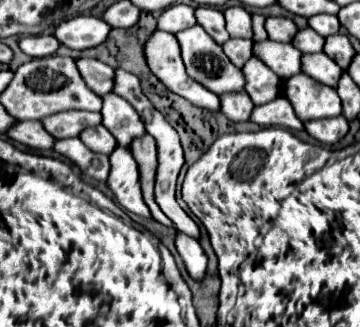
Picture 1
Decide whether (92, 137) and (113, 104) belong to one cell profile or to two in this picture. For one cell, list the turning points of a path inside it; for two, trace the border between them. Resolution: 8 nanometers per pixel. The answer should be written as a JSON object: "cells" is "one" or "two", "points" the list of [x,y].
{"cells":"two","points":[[102,124],[108,129],[108,132],[110,132],[110,134],[112,134],[112,136],[116,138],[118,146]]}

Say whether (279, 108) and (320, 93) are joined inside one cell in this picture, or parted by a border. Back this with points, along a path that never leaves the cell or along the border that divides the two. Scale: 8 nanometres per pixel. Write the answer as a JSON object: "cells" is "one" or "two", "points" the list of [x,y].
{"cells":"two","points":[[282,94],[289,100],[289,103],[292,103],[296,116],[305,123]]}

